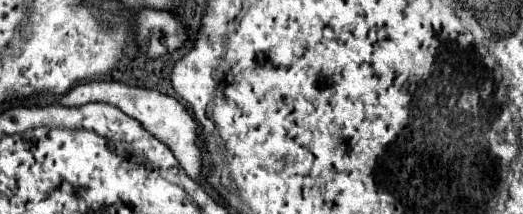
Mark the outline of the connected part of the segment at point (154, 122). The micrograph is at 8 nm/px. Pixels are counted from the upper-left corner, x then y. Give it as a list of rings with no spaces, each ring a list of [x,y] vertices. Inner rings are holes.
[[[89,81],[89,83],[73,87],[67,95],[63,95],[59,99],[59,103],[67,105],[67,107],[85,105],[89,101],[103,101],[103,103],[115,105],[125,115],[137,119],[149,133],[153,133],[159,141],[163,141],[173,151],[173,155],[177,157],[177,161],[181,163],[181,167],[187,171],[187,175],[191,179],[195,179],[195,181],[201,179],[201,149],[197,147],[197,135],[195,135],[197,123],[177,99],[173,99],[169,95],[163,95],[159,91],[129,87],[129,85],[119,83],[119,81],[101,81],[101,83]]]

